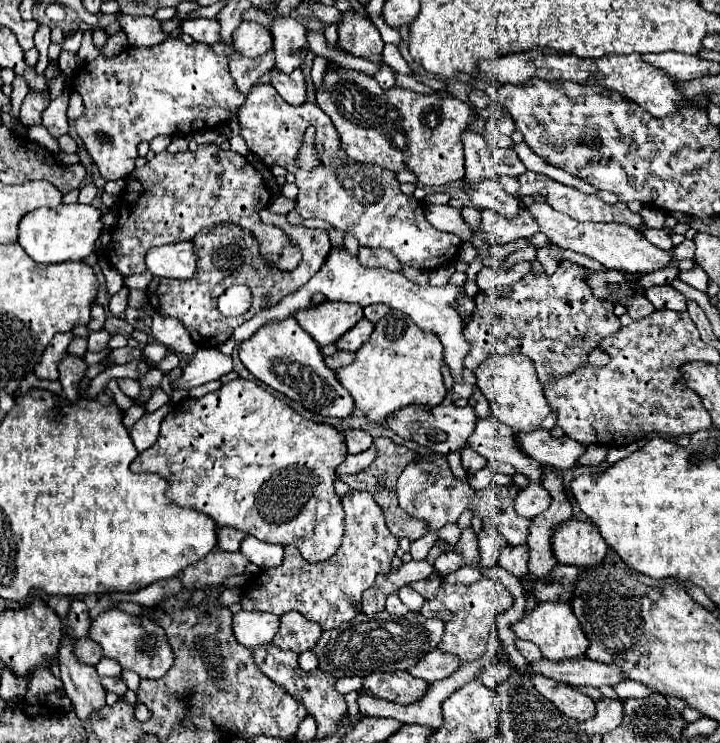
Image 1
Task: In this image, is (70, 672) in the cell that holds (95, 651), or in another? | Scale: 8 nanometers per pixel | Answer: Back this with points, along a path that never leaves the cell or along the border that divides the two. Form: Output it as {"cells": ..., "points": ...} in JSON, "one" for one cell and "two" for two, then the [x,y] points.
{"cells":"two","points":[[76,639],[76,646],[74,649],[76,657],[78,657],[78,659],[81,662],[84,662],[85,664],[95,666]]}

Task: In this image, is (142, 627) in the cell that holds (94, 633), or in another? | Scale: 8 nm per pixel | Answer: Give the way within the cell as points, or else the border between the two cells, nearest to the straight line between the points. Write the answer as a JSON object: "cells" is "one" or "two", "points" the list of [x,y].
{"cells":"one","points":[[105,624],[130,632]]}

